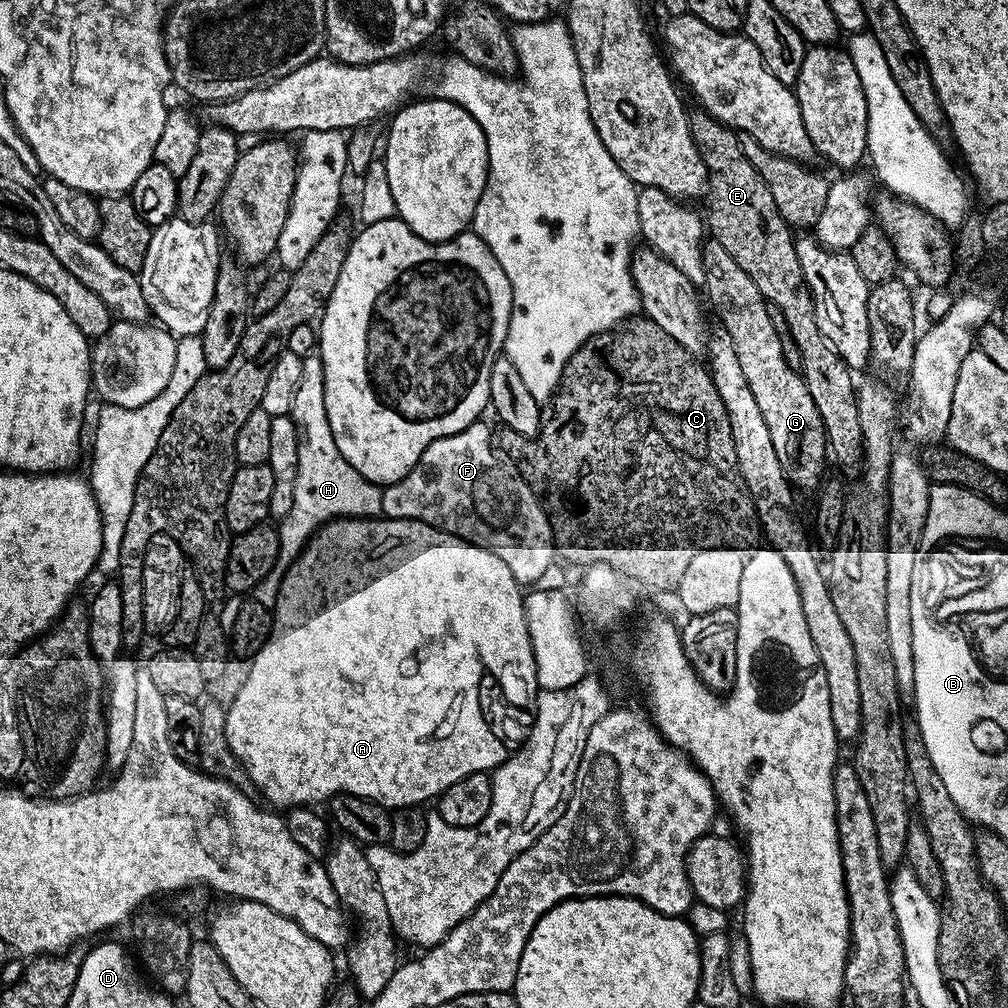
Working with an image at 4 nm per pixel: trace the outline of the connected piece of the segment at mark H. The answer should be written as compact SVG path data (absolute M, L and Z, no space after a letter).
M313 354L304 357L302 366L302 382L298 382L298 394L294 394L294 406L290 413L293 420L302 429L300 441L300 457L298 458L298 478L294 482L294 506L290 506L290 514L279 521L280 549L278 550L278 562L276 568L270 570L268 577L254 589L254 599L260 604L271 605L276 599L280 589L280 577L297 558L300 552L312 539L312 535L329 520L342 520L345 518L376 518L382 513L382 494L384 488L378 484L371 484L334 446L334 434L330 434L330 426L326 418L326 398L324 397L324 367L319 355Z

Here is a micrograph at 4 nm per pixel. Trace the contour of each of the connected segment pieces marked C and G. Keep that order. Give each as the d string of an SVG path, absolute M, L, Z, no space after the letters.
M637 314L613 331L590 337L572 355L570 362L566 362L560 386L547 405L546 415L540 422L540 434L535 437L534 443L529 437L509 428L500 426L495 429L495 447L500 450L505 448L509 456L507 459L513 465L528 460L524 465L516 466L519 466L520 475L532 487L532 493L540 499L544 513L548 515L552 527L552 541L556 543L556 551L561 561L569 560L572 564L584 564L583 566L605 564L629 581L637 580L642 587L649 588L652 592L675 593L682 582L682 574L686 574L686 566L690 566L691 560L694 559L694 554L719 548L752 550L757 547L762 536L760 521L756 519L756 504L752 501L750 490L738 470L738 454L734 454L734 438L728 412L714 386L711 371L696 360L699 359L693 353L687 352L678 342L674 342L674 338L670 338L670 334L662 330L662 326L658 326L643 314Z
M709 239L703 245L704 250L704 283L703 291L708 291L707 303L716 307L720 320L724 323L726 339L734 342L734 354L738 354L738 363L742 365L742 374L750 386L750 394L754 394L754 402L758 402L758 410L762 410L762 418L766 418L766 430L770 430L770 442L774 442L774 450L782 462L788 479L797 489L812 488L819 489L825 479L824 456L829 455L828 437L824 434L822 418L818 414L818 406L814 406L814 398L810 398L810 390L806 390L804 377L797 369L788 365L788 360L782 350L782 342L778 330L772 321L770 305L764 296L754 286L750 274L726 254L726 250L718 241Z

